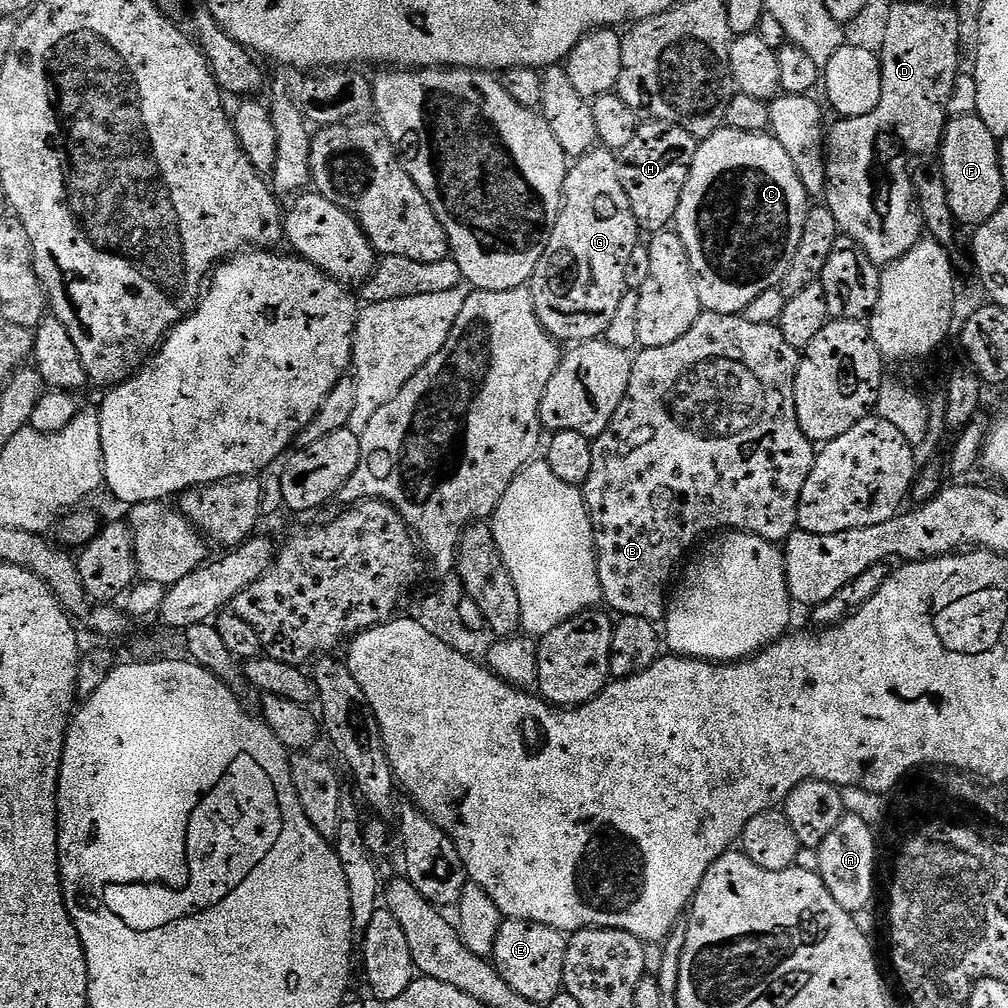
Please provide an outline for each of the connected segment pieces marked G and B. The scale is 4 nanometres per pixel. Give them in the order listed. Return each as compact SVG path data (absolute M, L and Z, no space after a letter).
M593 147L569 167L560 216L530 281L538 322L561 345L601 339L608 331L610 318L614 318L614 310L618 310L618 302L622 302L638 233L635 218L618 199L623 194L620 165L611 151Z
M704 312L694 322L694 326L690 326L690 330L686 334L682 334L682 338L678 338L678 342L670 342L670 346L658 346L657 348L646 348L635 353L632 362L632 373L630 374L630 382L626 386L626 394L622 398L622 402L618 406L618 410L614 414L614 418L610 422L610 426L606 426L606 430L601 436L595 437L591 441L593 461L590 465L590 474L582 485L584 494L584 505L588 508L588 517L592 520L592 537L596 543L596 569L598 570L598 578L600 579L600 595L603 603L609 604L613 608L613 613L620 616L633 616L634 618L646 618L653 622L663 621L666 615L666 596L664 600L664 591L668 588L668 579L672 576L672 571L676 568L676 563L691 550L697 547L696 540L703 541L705 538L711 537L713 534L719 534L725 530L729 532L749 532L755 536L761 536L763 540L773 542L787 541L793 532L797 531L796 511L800 505L800 495L802 494L802 486L806 486L806 478L810 478L810 470L814 466L818 455L817 449L811 440L808 440L804 431L798 426L796 421L796 407L794 406L794 382L796 381L796 371L800 365L801 353L794 346L790 346L790 342L786 342L786 338L782 338L779 327L776 324L754 324L749 320L745 320L743 315L739 316L722 316L717 312Z

